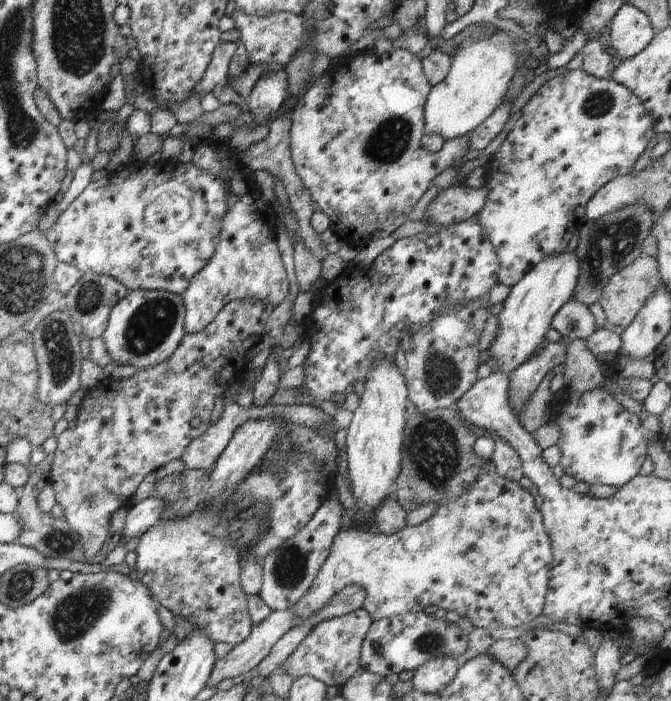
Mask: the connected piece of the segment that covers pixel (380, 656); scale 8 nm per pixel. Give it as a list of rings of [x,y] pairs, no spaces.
[[[431,610],[407,612],[373,621],[361,644],[360,670],[386,678],[390,674],[415,671],[436,657],[454,657],[457,660],[466,648],[468,635],[457,623],[447,623],[442,617],[435,617]]]

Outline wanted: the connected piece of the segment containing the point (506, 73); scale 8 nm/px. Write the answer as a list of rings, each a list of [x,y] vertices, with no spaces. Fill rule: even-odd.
[[[504,31],[458,46],[452,56],[447,77],[428,93],[424,107],[425,134],[441,136],[445,141],[470,134],[503,102],[521,52],[529,45]]]

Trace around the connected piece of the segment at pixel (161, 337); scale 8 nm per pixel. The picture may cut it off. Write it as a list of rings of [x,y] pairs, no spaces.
[[[129,291],[116,303],[109,314],[106,330],[101,336],[113,365],[130,364],[137,369],[155,367],[164,362],[180,346],[185,332],[183,329],[185,306],[182,295],[168,291]]]

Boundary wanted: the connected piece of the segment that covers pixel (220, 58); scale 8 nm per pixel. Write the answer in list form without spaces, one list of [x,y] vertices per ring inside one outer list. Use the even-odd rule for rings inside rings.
[[[220,41],[214,50],[210,64],[203,74],[203,77],[195,84],[192,95],[200,95],[203,97],[212,92],[216,86],[222,86],[228,83],[228,65],[230,58],[234,56],[234,52],[238,44]]]

